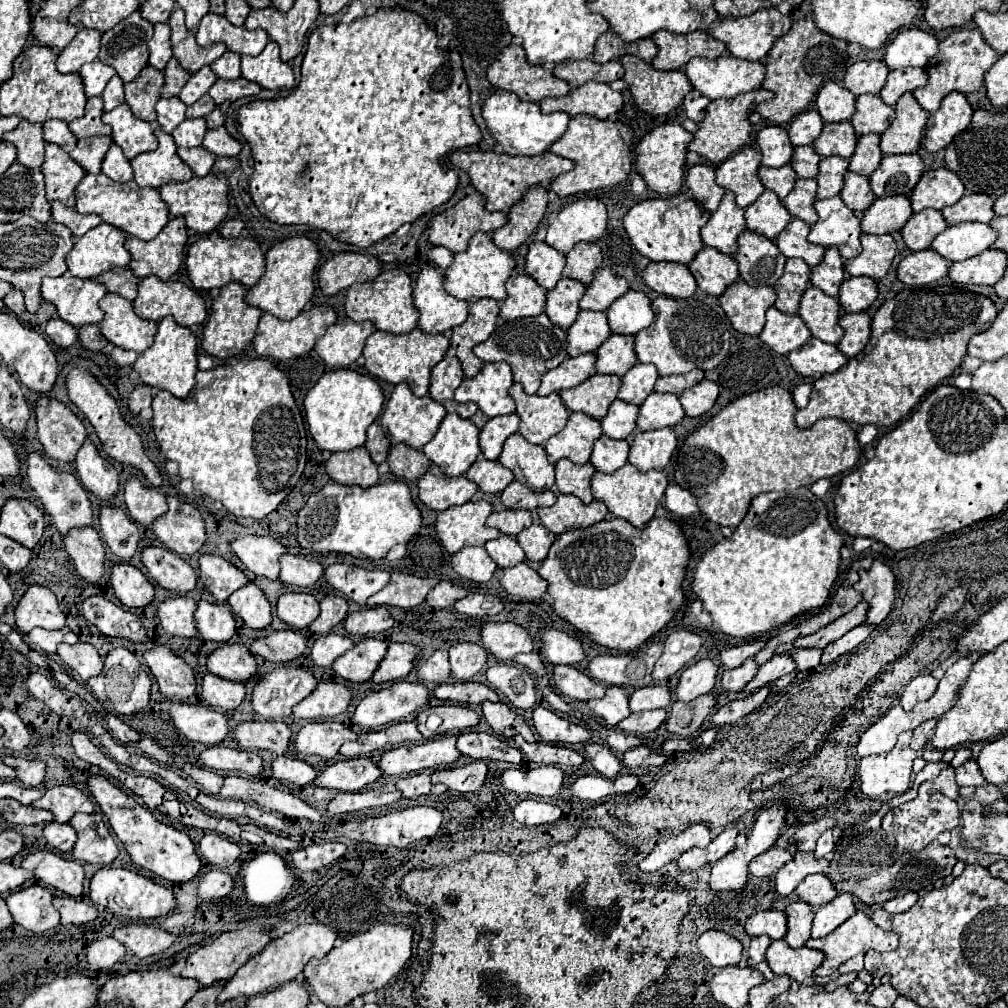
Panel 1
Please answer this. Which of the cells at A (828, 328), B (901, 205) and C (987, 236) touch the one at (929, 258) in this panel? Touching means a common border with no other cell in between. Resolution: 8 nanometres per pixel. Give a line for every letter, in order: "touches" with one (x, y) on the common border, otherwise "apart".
A: apart
B: apart
C: touches (940, 254)

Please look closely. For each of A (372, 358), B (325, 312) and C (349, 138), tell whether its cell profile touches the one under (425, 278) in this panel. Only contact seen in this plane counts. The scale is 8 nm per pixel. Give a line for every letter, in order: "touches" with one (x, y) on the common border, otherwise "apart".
A: touches (428, 333)
B: apart
C: apart

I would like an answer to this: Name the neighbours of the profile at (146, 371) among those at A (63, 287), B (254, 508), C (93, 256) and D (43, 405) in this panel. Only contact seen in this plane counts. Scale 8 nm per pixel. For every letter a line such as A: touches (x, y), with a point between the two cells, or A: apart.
A: apart
B: touches (181, 397)
C: apart
D: apart

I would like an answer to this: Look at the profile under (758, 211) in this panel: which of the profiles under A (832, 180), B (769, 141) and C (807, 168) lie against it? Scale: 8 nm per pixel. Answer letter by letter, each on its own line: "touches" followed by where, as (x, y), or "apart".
A: apart
B: apart
C: apart

